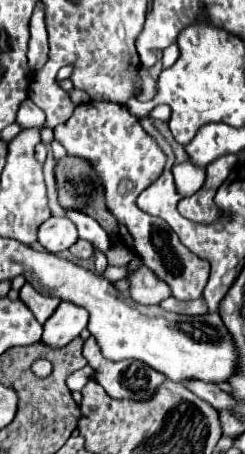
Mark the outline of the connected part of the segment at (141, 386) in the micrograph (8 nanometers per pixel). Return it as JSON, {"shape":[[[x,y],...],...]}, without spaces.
{"shape":[[[94,336],[84,342],[84,358],[96,370],[96,382],[118,400],[146,400],[166,380],[160,372],[138,360],[104,360]]]}

